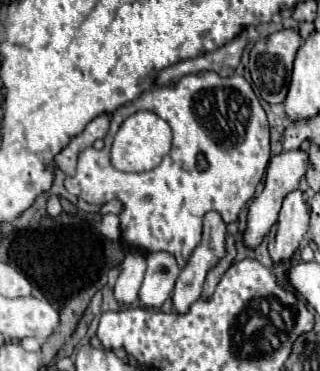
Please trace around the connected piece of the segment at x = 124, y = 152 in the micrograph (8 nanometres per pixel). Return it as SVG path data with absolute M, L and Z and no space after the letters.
M138 112L136 116L126 118L126 122L120 126L118 136L114 138L110 150L110 160L112 166L120 172L146 172L160 164L160 160L170 152L170 146L172 146L172 130L168 122L156 114Z

